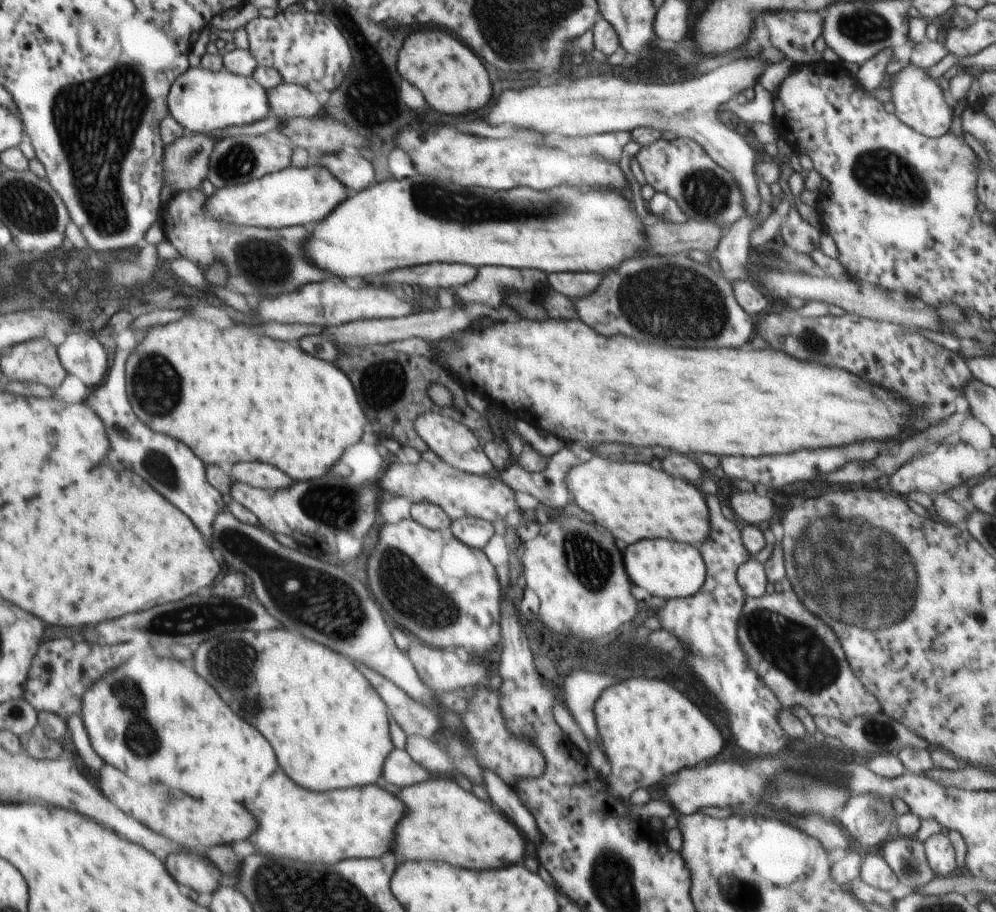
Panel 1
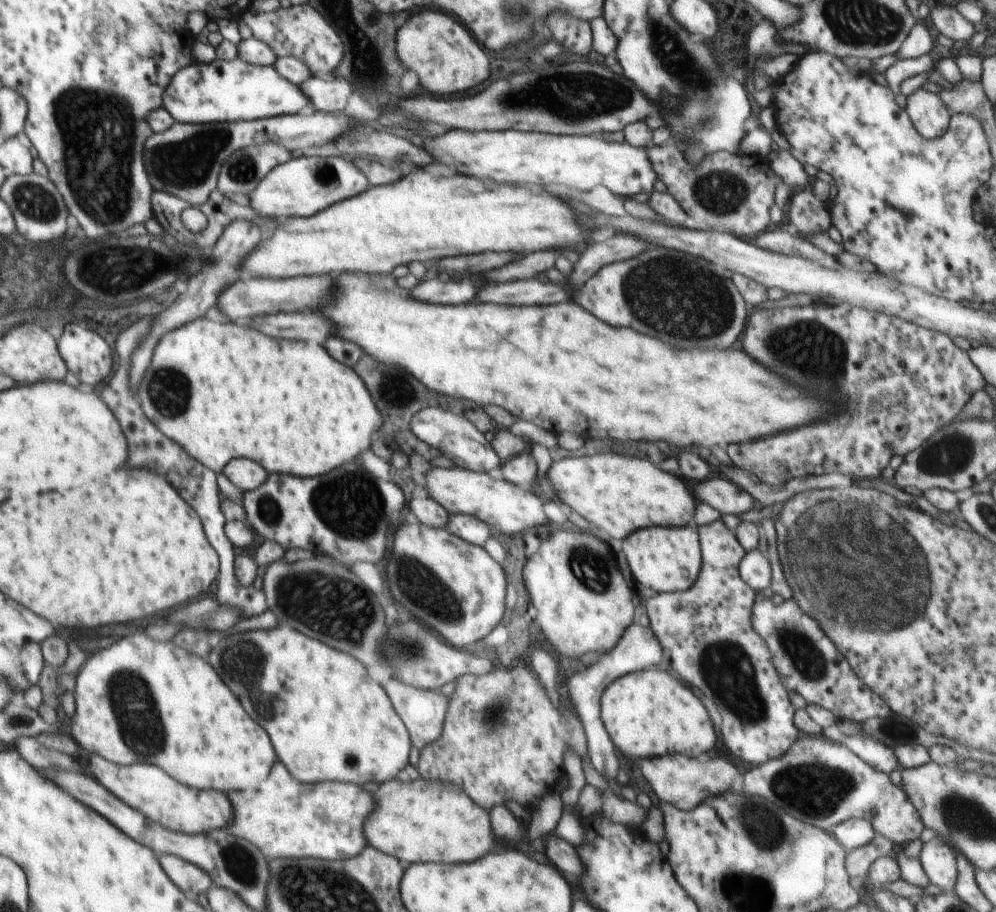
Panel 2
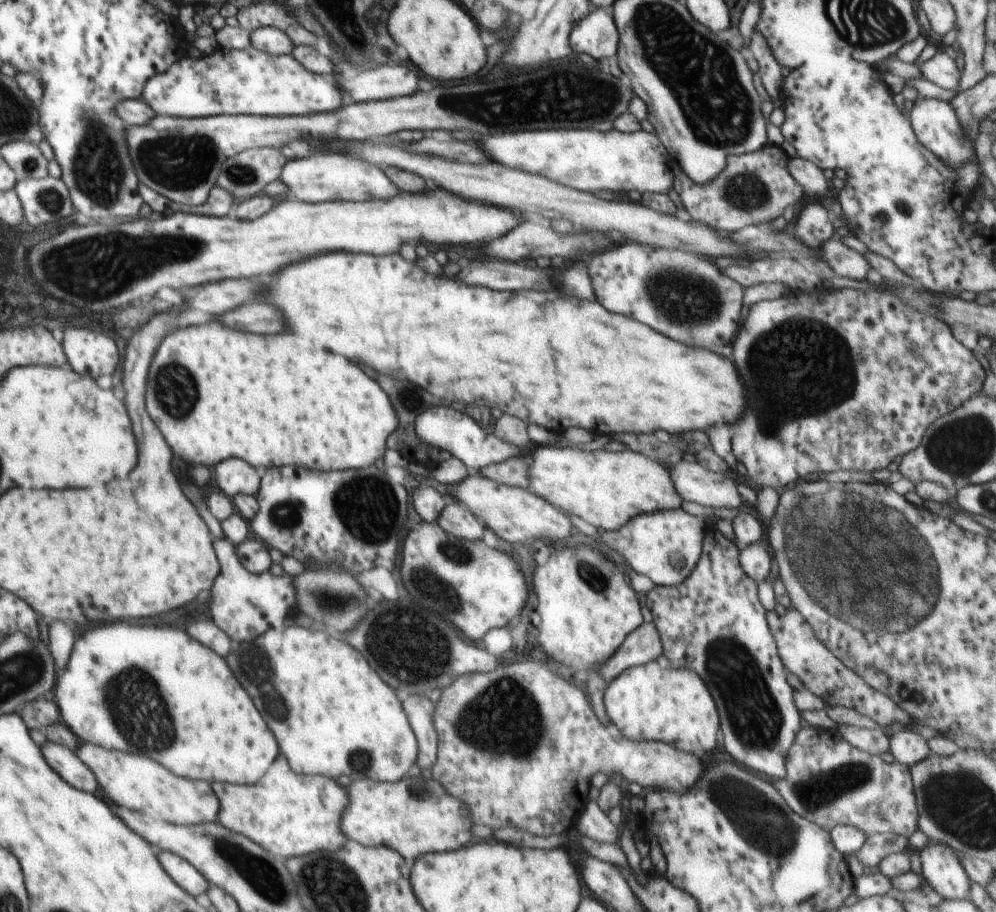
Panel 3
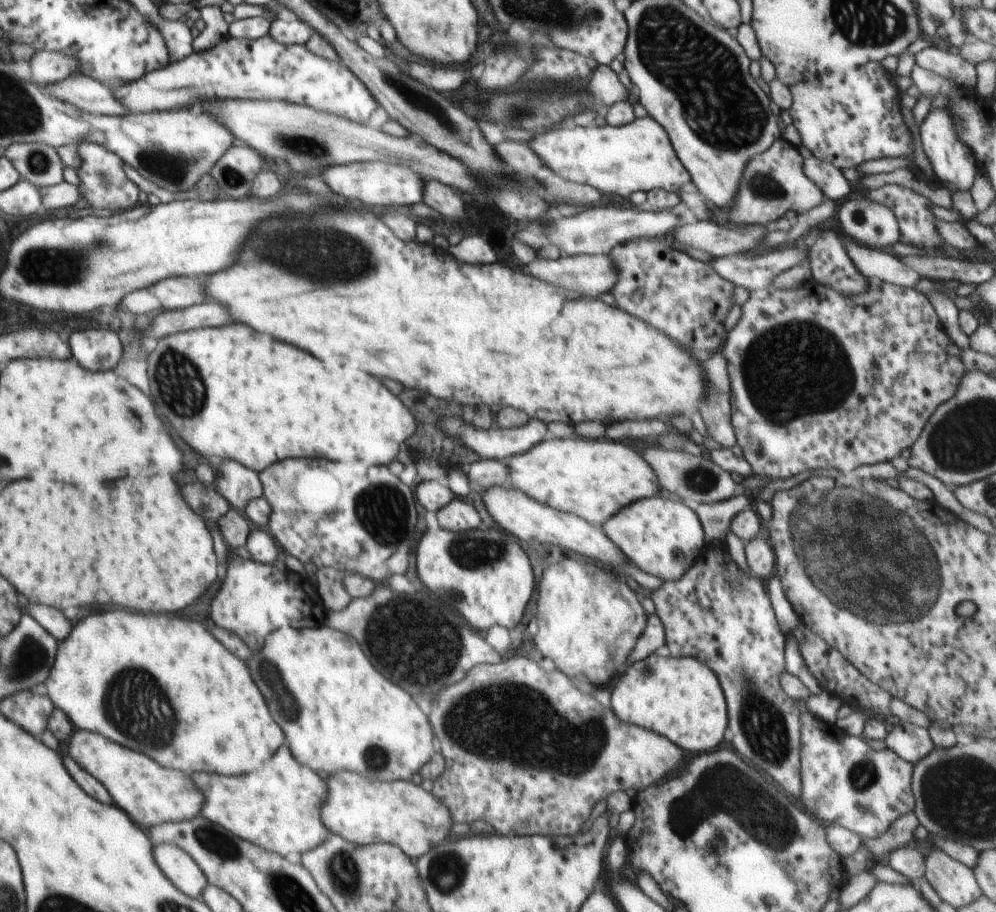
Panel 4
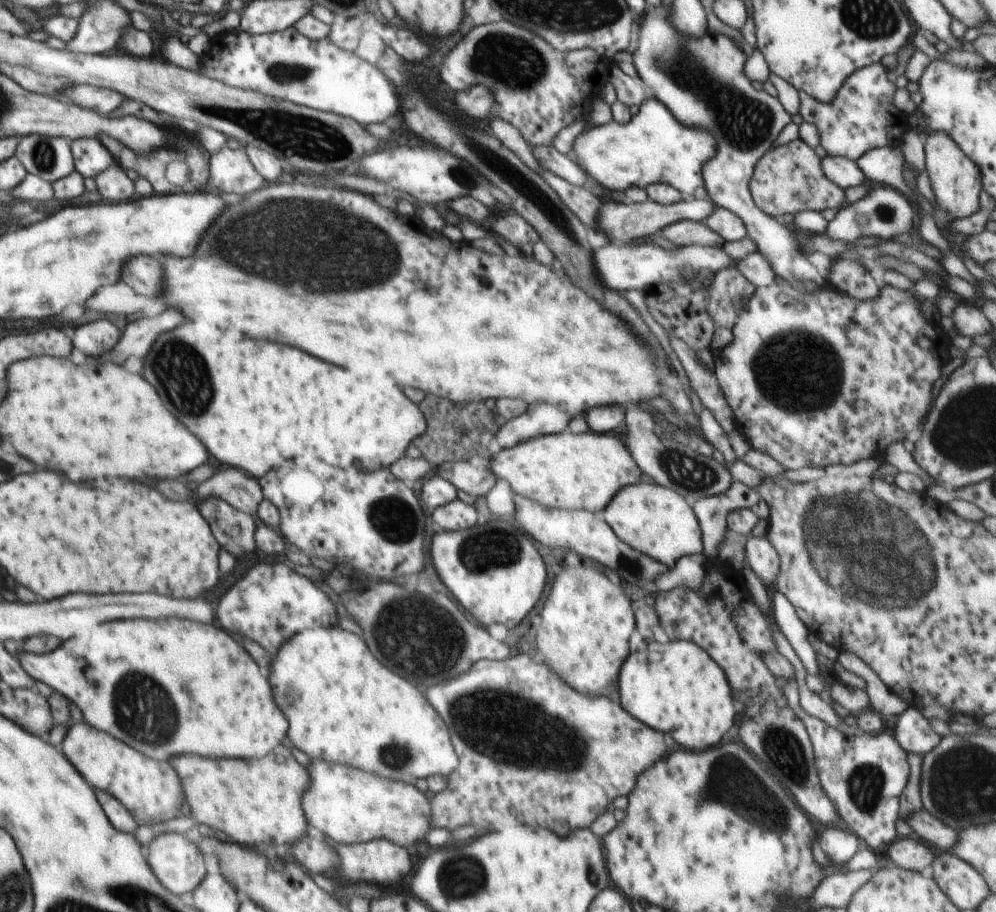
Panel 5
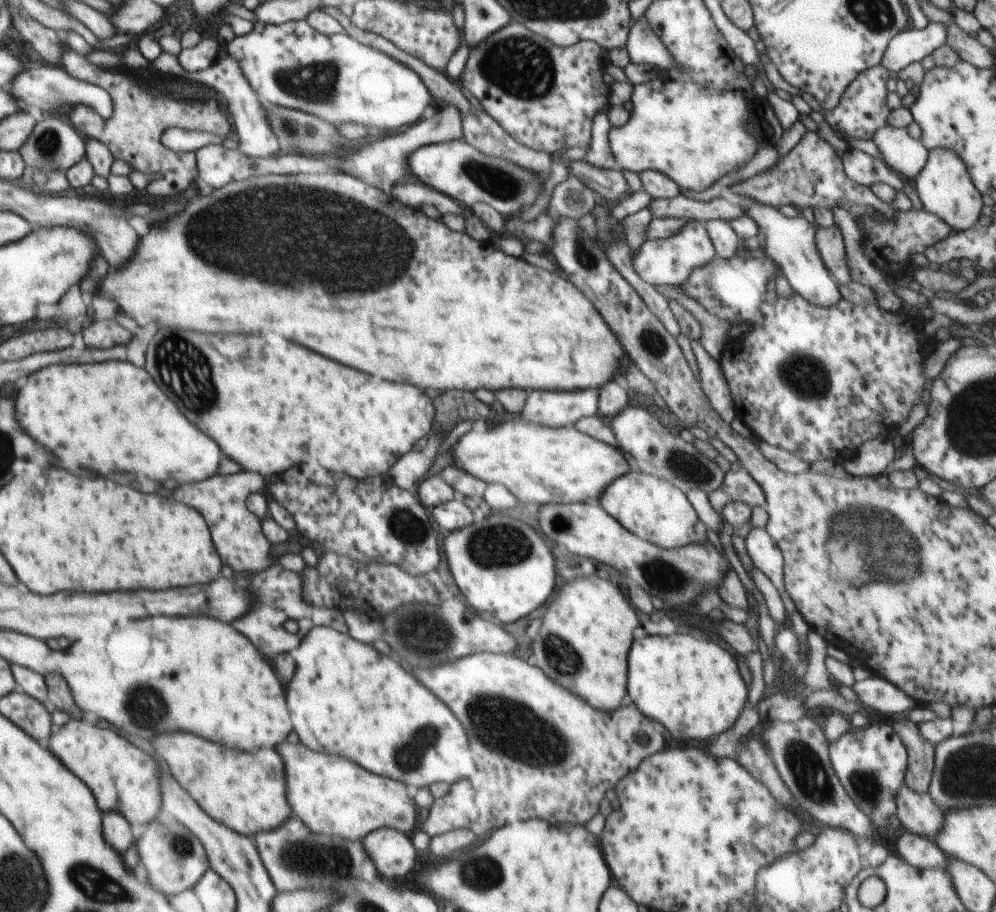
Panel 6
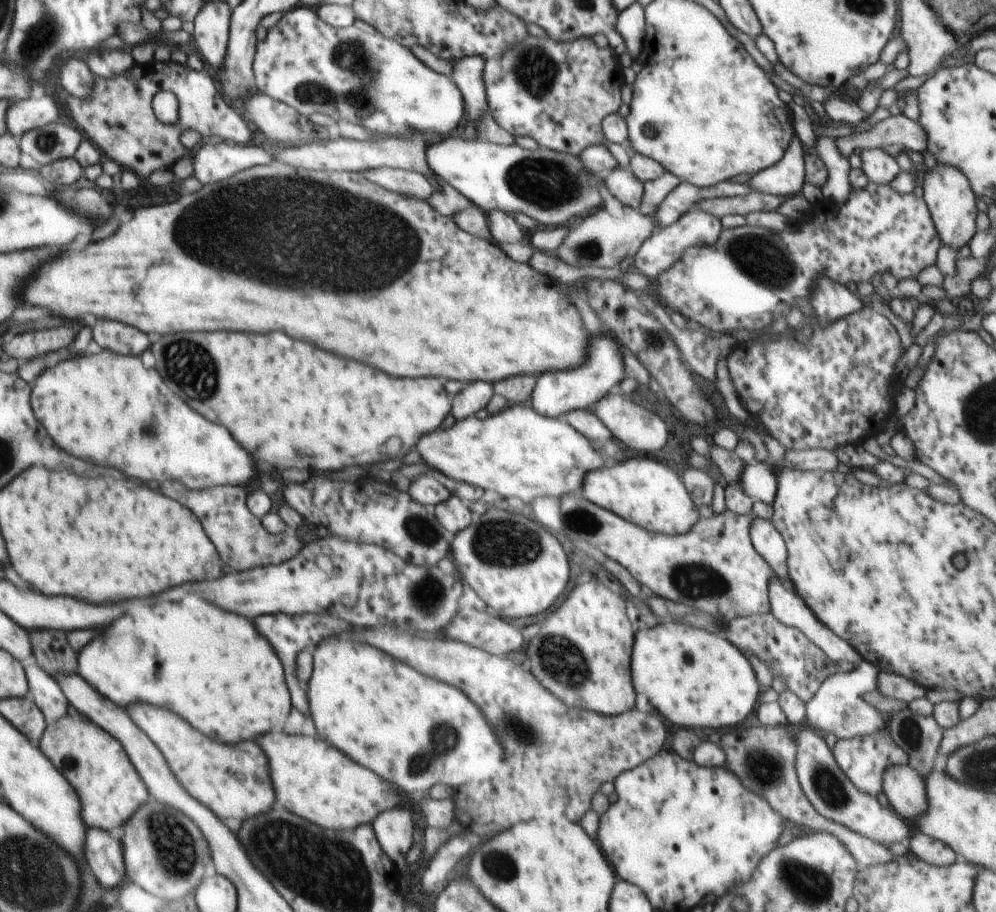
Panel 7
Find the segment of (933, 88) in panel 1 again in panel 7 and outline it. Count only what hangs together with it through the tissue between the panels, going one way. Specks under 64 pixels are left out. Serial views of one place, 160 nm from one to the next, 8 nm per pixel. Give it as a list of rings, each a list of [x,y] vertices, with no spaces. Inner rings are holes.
[[[938,163],[936,168],[925,173],[922,190],[924,202],[928,206],[941,244],[958,251],[969,245],[977,232],[976,220],[979,210],[976,207],[978,197],[972,191],[968,178],[954,166]]]

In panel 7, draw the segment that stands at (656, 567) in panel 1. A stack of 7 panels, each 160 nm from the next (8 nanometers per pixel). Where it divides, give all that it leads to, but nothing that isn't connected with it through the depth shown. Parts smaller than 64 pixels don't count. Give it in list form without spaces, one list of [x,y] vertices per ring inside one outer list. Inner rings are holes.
[[[643,455],[637,459],[629,456],[613,468],[604,466],[596,471],[589,471],[585,475],[581,494],[590,502],[653,533],[683,535],[700,518],[698,507],[694,505],[682,478],[666,465],[643,458]]]

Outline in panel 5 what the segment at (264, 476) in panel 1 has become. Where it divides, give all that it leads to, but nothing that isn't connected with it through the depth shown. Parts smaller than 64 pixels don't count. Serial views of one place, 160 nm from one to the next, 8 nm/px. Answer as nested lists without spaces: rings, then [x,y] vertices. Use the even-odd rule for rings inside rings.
[[[236,467],[215,470],[212,477],[199,484],[198,496],[201,500],[221,498],[250,516],[256,516],[259,504],[264,499],[259,481],[246,476],[245,471]]]

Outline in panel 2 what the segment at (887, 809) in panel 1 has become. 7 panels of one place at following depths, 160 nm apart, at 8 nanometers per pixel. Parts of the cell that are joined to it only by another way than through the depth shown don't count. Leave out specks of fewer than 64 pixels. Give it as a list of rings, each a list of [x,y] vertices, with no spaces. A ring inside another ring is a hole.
[[[849,818],[832,830],[832,835],[845,848],[858,849],[868,844],[876,835],[873,824],[865,818]]]

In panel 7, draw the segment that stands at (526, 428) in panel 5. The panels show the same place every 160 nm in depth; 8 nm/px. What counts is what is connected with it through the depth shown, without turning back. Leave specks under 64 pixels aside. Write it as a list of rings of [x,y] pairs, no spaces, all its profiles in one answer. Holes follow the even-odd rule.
[[[612,332],[606,335],[595,335],[590,342],[588,360],[574,369],[542,374],[532,391],[528,404],[539,414],[550,418],[563,418],[563,415],[575,410],[591,410],[624,378],[624,363],[621,350],[624,346]]]

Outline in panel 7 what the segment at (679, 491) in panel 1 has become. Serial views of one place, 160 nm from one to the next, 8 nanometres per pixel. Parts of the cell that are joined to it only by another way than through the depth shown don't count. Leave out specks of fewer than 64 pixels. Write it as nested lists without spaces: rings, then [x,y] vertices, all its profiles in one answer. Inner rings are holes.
[[[529,404],[507,405],[496,416],[484,419],[475,416],[455,422],[447,430],[425,434],[414,447],[423,461],[444,473],[448,478],[462,481],[484,491],[492,488],[501,495],[516,494],[522,502],[531,504],[538,497],[562,497],[576,493],[585,484],[585,475],[604,467],[604,458],[592,447],[589,438],[580,434],[563,418],[550,418],[539,415]]]

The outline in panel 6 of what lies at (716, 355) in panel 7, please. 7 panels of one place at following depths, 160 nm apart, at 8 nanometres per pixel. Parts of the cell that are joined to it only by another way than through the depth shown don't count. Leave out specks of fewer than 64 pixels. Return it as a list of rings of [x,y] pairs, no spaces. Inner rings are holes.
[[[700,341],[692,342],[691,347],[699,364],[701,387],[704,394],[708,397],[711,407],[717,412],[717,415],[726,424],[732,424],[732,420],[735,418],[735,406],[721,364],[712,358]]]

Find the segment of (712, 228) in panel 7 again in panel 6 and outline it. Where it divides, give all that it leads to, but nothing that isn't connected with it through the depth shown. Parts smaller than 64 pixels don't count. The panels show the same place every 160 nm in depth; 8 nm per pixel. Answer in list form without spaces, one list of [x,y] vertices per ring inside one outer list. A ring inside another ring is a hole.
[[[689,221],[679,233],[671,237],[658,240],[646,239],[632,254],[631,263],[636,274],[648,284],[680,287],[690,278],[694,269],[707,265],[715,256],[715,248],[705,225],[698,221]]]

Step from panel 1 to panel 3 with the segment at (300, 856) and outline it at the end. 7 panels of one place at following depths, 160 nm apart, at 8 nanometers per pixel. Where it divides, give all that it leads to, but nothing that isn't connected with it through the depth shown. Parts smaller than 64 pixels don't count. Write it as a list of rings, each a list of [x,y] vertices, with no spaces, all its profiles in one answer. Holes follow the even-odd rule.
[[[283,754],[278,755],[266,774],[252,786],[213,783],[211,787],[220,803],[217,821],[282,860],[318,851],[333,853],[347,843],[348,838],[341,829],[343,812],[349,805],[346,788],[332,777],[296,774]]]

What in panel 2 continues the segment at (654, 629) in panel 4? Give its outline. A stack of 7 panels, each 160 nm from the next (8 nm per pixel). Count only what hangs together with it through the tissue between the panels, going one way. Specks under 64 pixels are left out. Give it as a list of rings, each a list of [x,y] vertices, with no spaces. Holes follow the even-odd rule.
[[[631,624],[620,637],[617,645],[611,650],[602,653],[595,664],[584,667],[582,672],[576,672],[568,678],[568,696],[574,707],[575,714],[582,723],[587,742],[587,754],[594,768],[608,778],[615,778],[618,769],[623,766],[620,754],[601,719],[601,696],[606,687],[617,678],[648,668],[655,668],[663,658],[663,648],[651,627]]]

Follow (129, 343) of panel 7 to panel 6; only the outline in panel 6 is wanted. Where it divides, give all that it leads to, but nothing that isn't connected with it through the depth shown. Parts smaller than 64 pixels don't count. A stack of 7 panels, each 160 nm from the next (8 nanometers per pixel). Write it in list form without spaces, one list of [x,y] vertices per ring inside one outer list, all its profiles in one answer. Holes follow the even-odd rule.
[[[98,320],[87,328],[79,328],[84,344],[87,347],[110,348],[116,344],[124,344],[130,340],[130,332],[124,330],[116,320]]]

